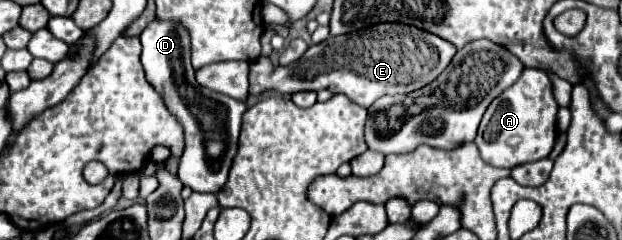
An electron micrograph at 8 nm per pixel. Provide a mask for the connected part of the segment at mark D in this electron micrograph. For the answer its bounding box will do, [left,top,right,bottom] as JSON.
[139,18,247,194]

